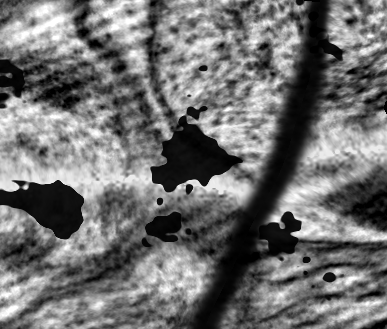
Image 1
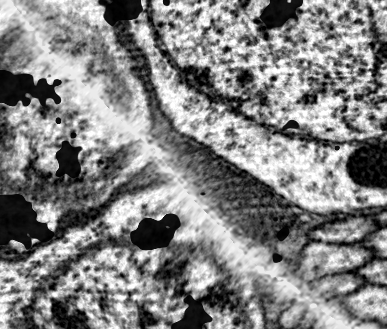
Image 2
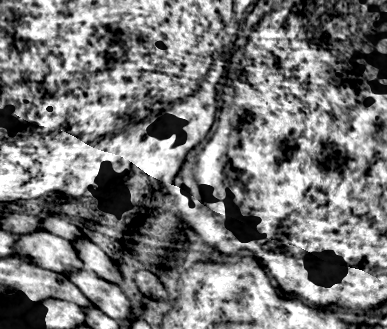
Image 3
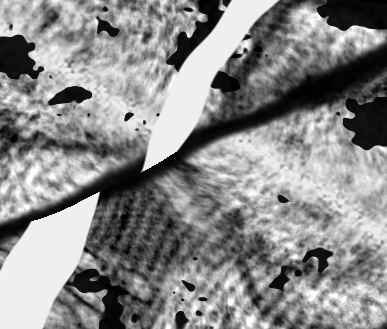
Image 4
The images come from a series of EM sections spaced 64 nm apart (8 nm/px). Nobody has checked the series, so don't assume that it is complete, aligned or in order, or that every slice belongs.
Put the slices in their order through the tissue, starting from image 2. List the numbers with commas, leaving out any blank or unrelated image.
2, 1, 4, 3

